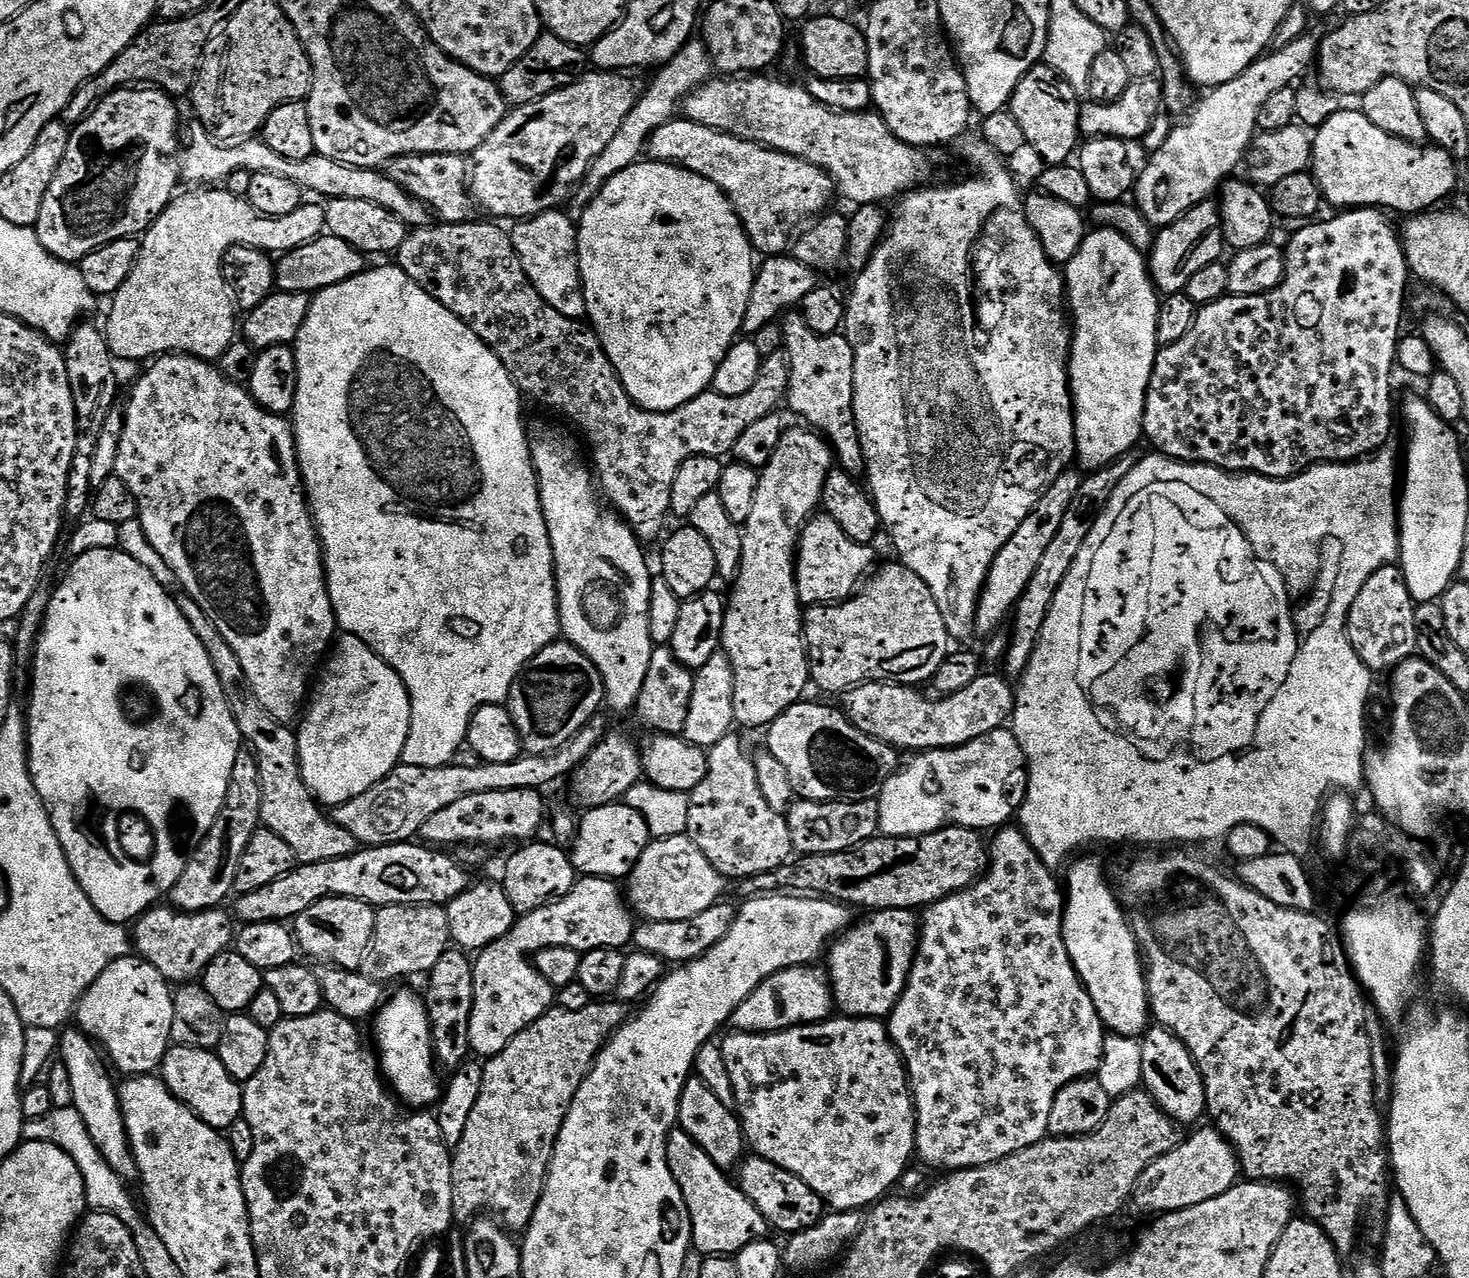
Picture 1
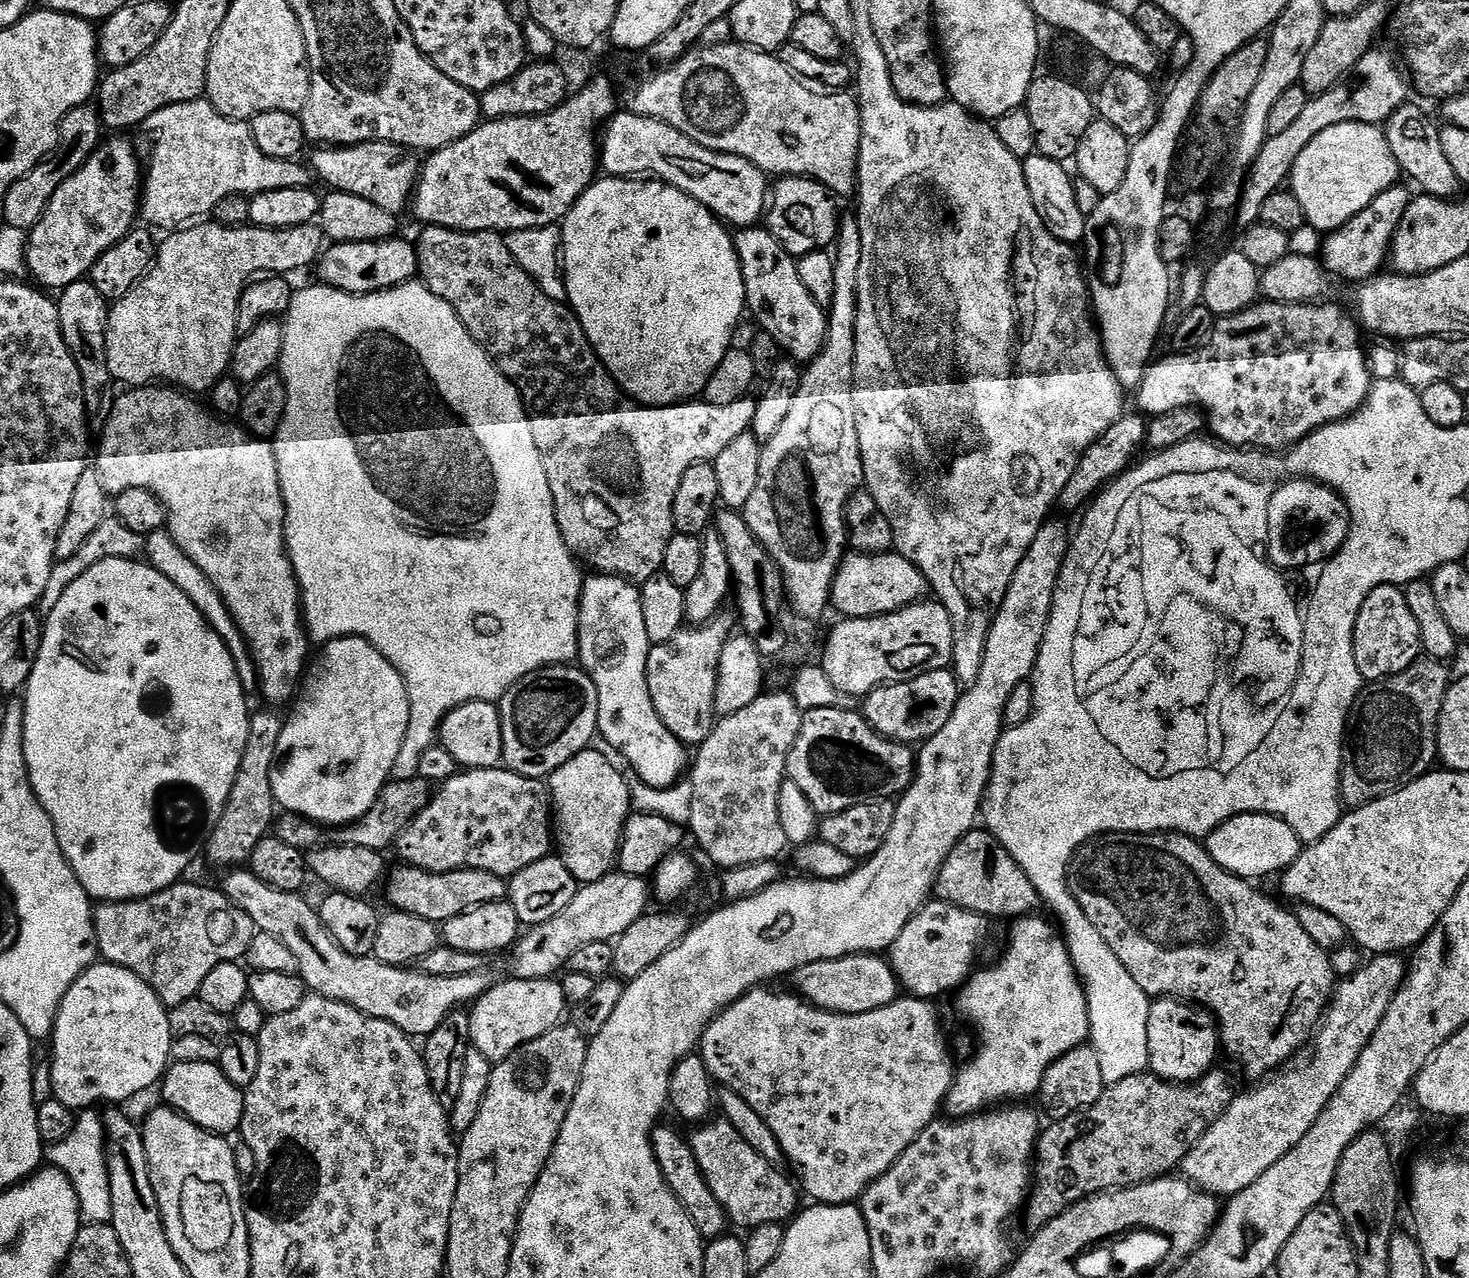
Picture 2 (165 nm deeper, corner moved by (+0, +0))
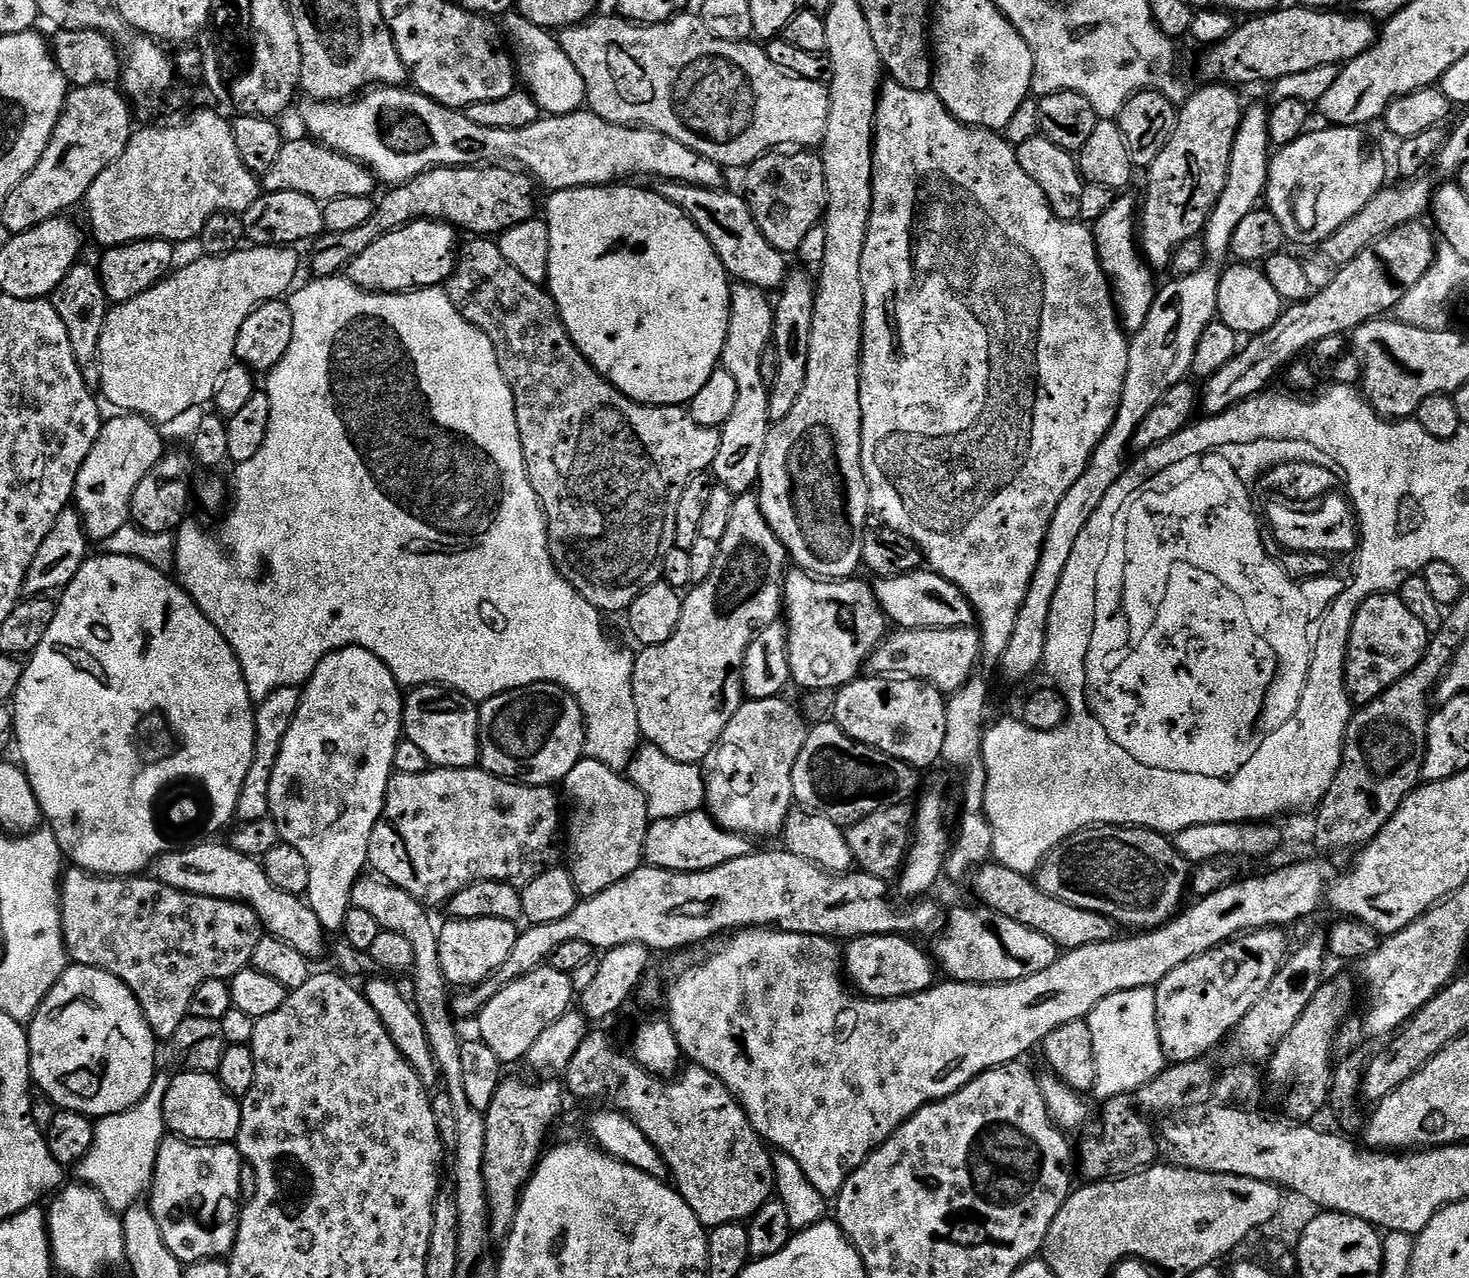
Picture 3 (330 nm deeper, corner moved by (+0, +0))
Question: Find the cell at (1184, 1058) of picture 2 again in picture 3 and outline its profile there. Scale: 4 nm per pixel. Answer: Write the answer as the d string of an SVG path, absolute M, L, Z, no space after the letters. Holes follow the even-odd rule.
M1258 928L1255 932L1246 932L1220 944L1214 950L1194 958L1190 962L1182 962L1178 970L1170 970L1166 978L1156 985L1156 1021L1158 1022L1158 1036L1162 1042L1165 1061L1172 1064L1185 1064L1195 1060L1204 1060L1207 1052L1212 1052L1220 1043L1235 1032L1237 1026L1250 1014L1250 1006L1266 994L1270 982L1284 967L1289 955L1288 940L1285 933L1278 928Z

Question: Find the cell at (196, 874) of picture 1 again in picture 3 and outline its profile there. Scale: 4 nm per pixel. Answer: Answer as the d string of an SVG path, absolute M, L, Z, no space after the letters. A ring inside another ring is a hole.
M279 688L270 694L261 704L255 705L254 711L254 762L250 762L250 770L246 774L246 782L242 782L242 794L238 794L238 806L235 819L240 822L254 822L258 818L270 815L270 778L274 778L274 766L278 766L278 754L282 754L282 742L289 732L300 705L300 688Z

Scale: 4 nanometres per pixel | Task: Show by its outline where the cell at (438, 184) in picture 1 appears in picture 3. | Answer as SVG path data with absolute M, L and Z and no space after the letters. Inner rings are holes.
M311 138L289 139L282 146L282 154L274 161L274 166L266 170L262 178L264 192L293 192L306 194L310 198L327 202L334 198L362 198L372 196L378 181L365 164L360 164L341 152L335 152Z

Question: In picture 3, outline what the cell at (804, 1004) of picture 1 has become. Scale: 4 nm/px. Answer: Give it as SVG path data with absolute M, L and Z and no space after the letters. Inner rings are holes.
M893 934L891 936L859 936L856 940L847 941L842 952L842 968L846 973L849 985L861 997L869 1000L893 1000L903 996L913 996L919 992L925 992L927 988L933 987L932 968L934 972L934 960L915 944L915 939L904 934Z

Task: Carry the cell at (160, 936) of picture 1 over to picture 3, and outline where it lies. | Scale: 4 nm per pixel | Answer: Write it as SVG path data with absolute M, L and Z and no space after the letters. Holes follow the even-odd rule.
M69 867L63 873L60 882L60 913L62 914L62 930L64 931L64 944L68 948L68 954L72 964L85 964L98 970L106 970L114 974L134 994L138 1006L142 1006L142 1014L155 1034L157 1041L167 1042L172 1037L174 1030L182 1026L182 1022L188 1017L190 1010L190 998L194 998L194 990L202 986L207 980L231 981L234 974L238 974L243 968L249 967L254 954L254 946L258 946L262 935L262 925L258 914L248 904L242 904L239 900L223 900L222 898L210 898L183 892L177 888L171 888L168 884L158 882L148 874L138 876L96 876L85 868Z

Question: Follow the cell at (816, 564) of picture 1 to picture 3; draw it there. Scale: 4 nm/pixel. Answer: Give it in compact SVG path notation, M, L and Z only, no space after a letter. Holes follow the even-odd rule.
M931 570L902 574L885 580L877 579L874 591L884 615L897 629L966 628L977 623L976 609L954 582Z

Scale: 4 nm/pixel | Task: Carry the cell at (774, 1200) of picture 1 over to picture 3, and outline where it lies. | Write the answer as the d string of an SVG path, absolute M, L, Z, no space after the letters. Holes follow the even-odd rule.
M592 1030L578 1048L578 1054L570 1058L570 1066L567 1072L563 1073L562 1080L567 1091L571 1095L573 1092L580 1100L612 1096L616 1103L613 1105L627 1114L634 1126L638 1126L638 1130L642 1130L642 1134L660 1151L664 1164L668 1167L671 1183L690 1206L690 1210L694 1210L705 1229L747 1222L755 1212L762 1210L767 1200L773 1199L776 1190L772 1169L773 1153L748 1121L743 1106L736 1101L736 1095L718 1077L710 1074L710 1070L688 1066L668 1079L651 1076L631 1055L623 1056L612 1045L612 1040L606 1033Z

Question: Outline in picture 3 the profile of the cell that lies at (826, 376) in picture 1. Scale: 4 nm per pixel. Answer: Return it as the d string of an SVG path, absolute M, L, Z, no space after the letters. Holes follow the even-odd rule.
M670 180L659 181L654 191L677 204L691 218L694 226L706 234L733 281L753 284L765 290L776 290L783 285L784 277L790 271L790 265L784 261L787 260L785 253L766 242L766 234L762 234L758 222L754 222L754 214L743 195L735 196L729 190L719 188L695 188L692 184L678 184Z

